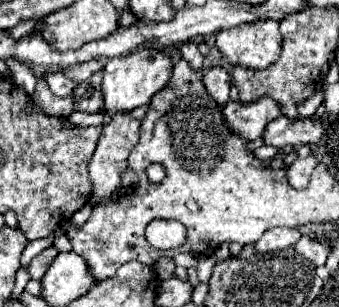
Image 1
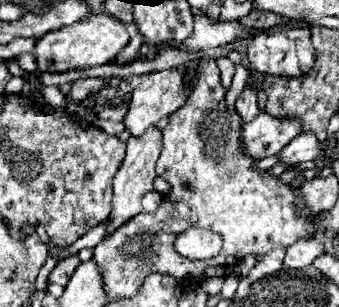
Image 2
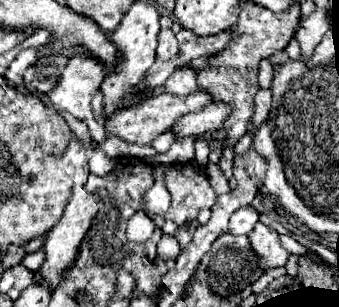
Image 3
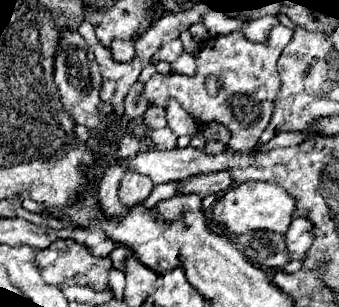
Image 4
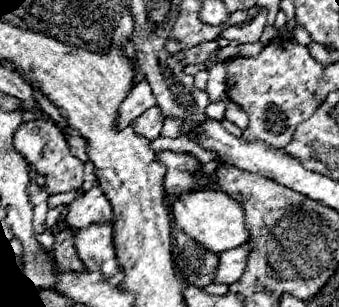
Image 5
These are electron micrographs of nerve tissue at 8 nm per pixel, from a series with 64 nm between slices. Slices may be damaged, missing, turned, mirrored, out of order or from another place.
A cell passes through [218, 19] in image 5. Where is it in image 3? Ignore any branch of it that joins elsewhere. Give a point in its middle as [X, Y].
[241, 224]

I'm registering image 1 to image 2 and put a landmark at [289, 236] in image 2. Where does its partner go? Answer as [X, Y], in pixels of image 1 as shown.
[263, 223]

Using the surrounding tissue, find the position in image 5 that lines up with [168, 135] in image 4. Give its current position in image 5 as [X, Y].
[199, 99]

